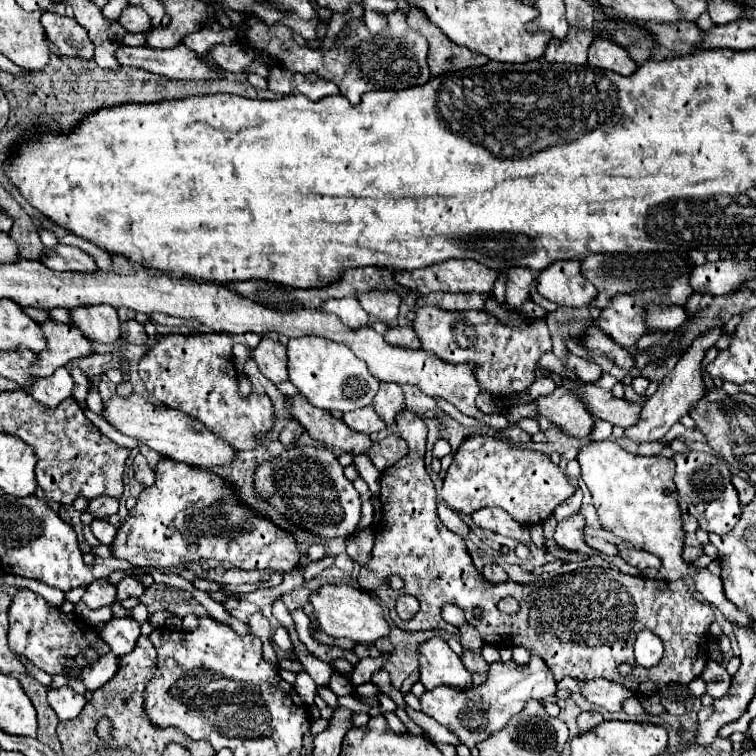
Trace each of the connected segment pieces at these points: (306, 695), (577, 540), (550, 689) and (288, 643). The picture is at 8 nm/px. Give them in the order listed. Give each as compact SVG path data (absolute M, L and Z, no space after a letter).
M298 673L294 685L296 685L298 695L300 695L306 703L312 703L312 701L314 701L314 697L316 697L316 683L310 679L308 673Z
M574 513L556 525L554 539L560 547L564 547L568 551L578 551L578 553L584 553L587 556L598 554L598 551L584 543L582 529L584 529L584 517L582 517L582 513Z
M536 655L530 657L530 663L520 667L514 661L510 663L490 663L488 679L482 685L474 685L472 689L456 689L456 687L436 687L432 691L426 691L420 699L422 711L436 719L440 725L444 725L448 731L456 733L462 743L470 749L474 749L478 743L488 739L492 733L500 731L510 717L520 713L524 709L524 703L530 697L548 697L556 693L556 683L552 679L552 673L548 667L544 667L542 659L536 659Z
M282 625L274 631L272 643L274 643L276 647L280 647L280 649L282 649L284 653L288 653L288 655L294 655L294 653L296 653L296 649L294 649L294 645L292 645L292 639L290 639L290 635L288 635L288 629L282 627Z

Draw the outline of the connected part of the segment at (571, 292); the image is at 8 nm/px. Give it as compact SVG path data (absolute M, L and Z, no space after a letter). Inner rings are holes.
M556 261L536 277L536 289L560 307L584 307L596 297L596 287L580 275L578 261Z

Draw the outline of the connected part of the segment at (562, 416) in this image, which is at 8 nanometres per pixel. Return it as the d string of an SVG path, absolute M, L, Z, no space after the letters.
M558 385L552 395L536 397L538 415L546 417L552 425L562 429L570 437L588 437L592 431L592 415L584 409L584 405L572 395L570 389Z

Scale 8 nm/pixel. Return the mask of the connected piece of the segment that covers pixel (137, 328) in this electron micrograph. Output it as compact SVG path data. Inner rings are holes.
M138 321L122 323L122 333L120 335L122 335L124 341L128 341L132 345L146 345L146 341L148 341L148 335Z

